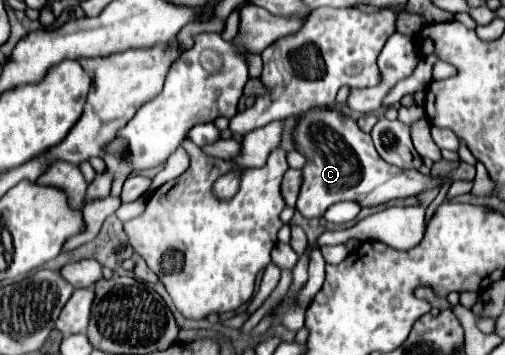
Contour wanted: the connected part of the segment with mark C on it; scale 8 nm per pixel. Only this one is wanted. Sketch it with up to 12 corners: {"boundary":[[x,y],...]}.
{"boundary":[[326,108],[306,112],[296,150],[308,160],[295,207],[378,206],[446,182],[474,180],[400,170],[370,134]]}

